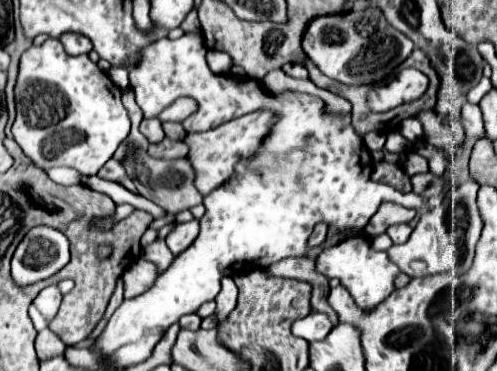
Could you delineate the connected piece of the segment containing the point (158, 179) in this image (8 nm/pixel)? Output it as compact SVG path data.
M142 150L138 156L134 156L128 176L134 180L138 192L154 192L154 202L170 214L202 204L202 196L194 188L194 170L190 168L188 160L156 160L150 158L146 150Z

